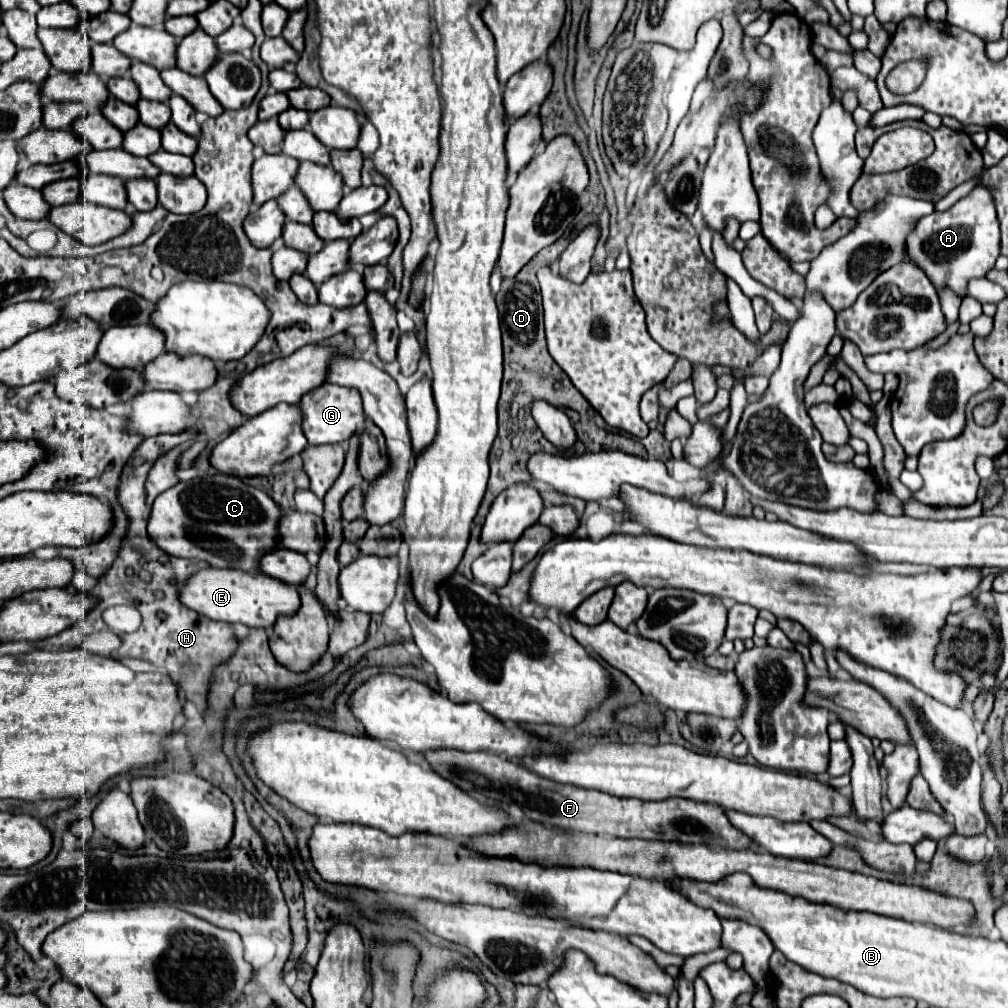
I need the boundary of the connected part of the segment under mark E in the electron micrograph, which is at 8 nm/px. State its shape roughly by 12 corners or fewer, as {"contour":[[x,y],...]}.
{"contour":[[205,568],[181,602],[211,620],[273,628],[301,608],[267,574]]}

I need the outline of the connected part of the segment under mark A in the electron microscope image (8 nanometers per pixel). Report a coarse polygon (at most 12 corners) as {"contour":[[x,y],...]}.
{"contour":[[975,186],[915,222],[911,260],[965,298],[999,256],[993,194]]}

